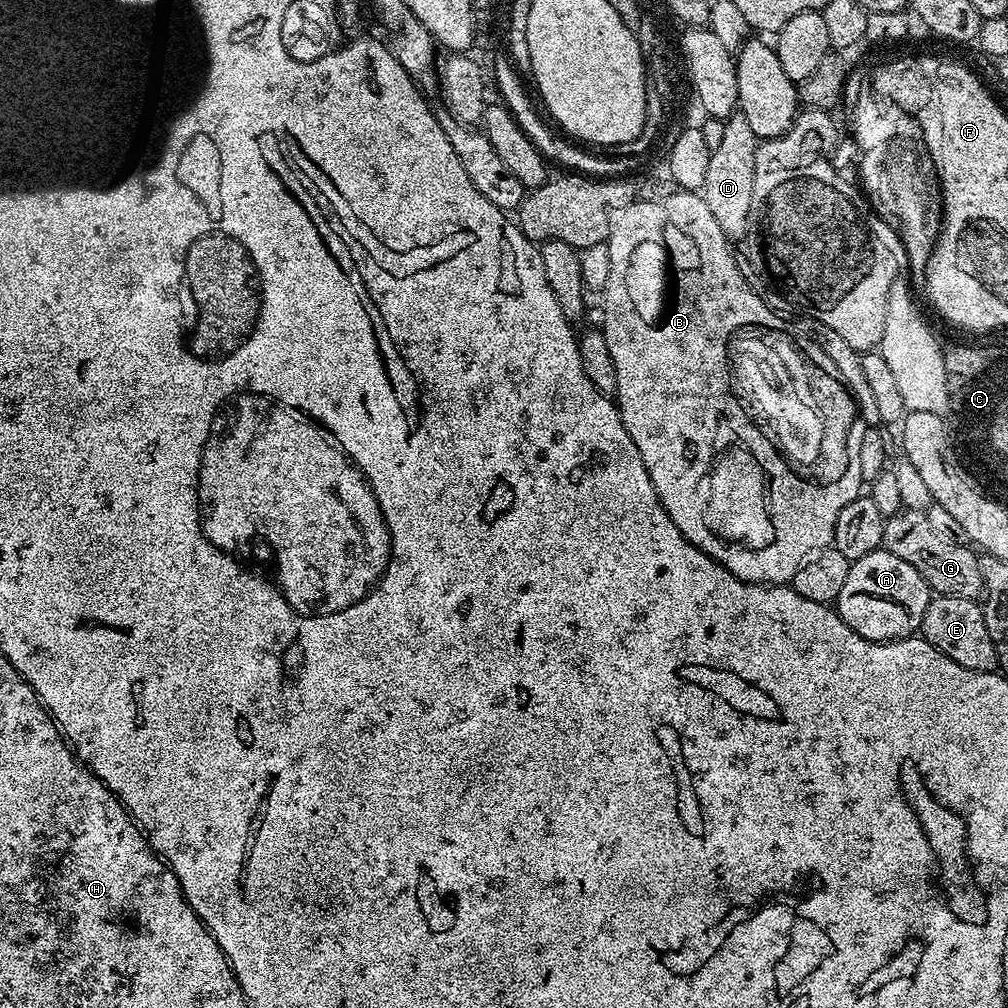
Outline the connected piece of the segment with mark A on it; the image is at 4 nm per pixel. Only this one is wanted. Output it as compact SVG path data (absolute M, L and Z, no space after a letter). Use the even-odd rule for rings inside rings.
M877 550L849 563L842 594L838 594L834 607L846 626L862 638L903 640L920 632L920 623L932 598L927 582L910 562L902 562L902 558L894 554Z

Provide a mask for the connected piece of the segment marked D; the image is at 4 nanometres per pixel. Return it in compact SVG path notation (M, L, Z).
M739 114L729 116L724 126L722 143L718 150L710 154L710 170L706 170L702 195L706 206L710 206L710 214L714 214L714 222L718 222L729 241L736 242L739 236L747 237L750 232L758 137L750 127L750 122L746 122L746 118Z

